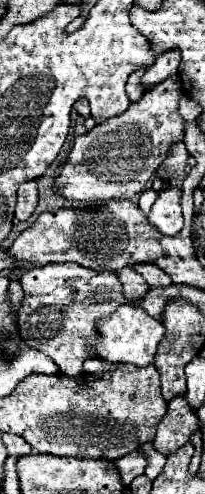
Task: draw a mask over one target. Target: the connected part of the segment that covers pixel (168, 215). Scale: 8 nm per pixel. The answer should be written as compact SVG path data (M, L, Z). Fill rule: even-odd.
M164 188L160 192L160 196L156 198L150 214L148 214L148 222L152 228L156 228L160 234L166 236L174 236L182 230L182 208L180 208L180 198L182 198L182 190L180 188Z

